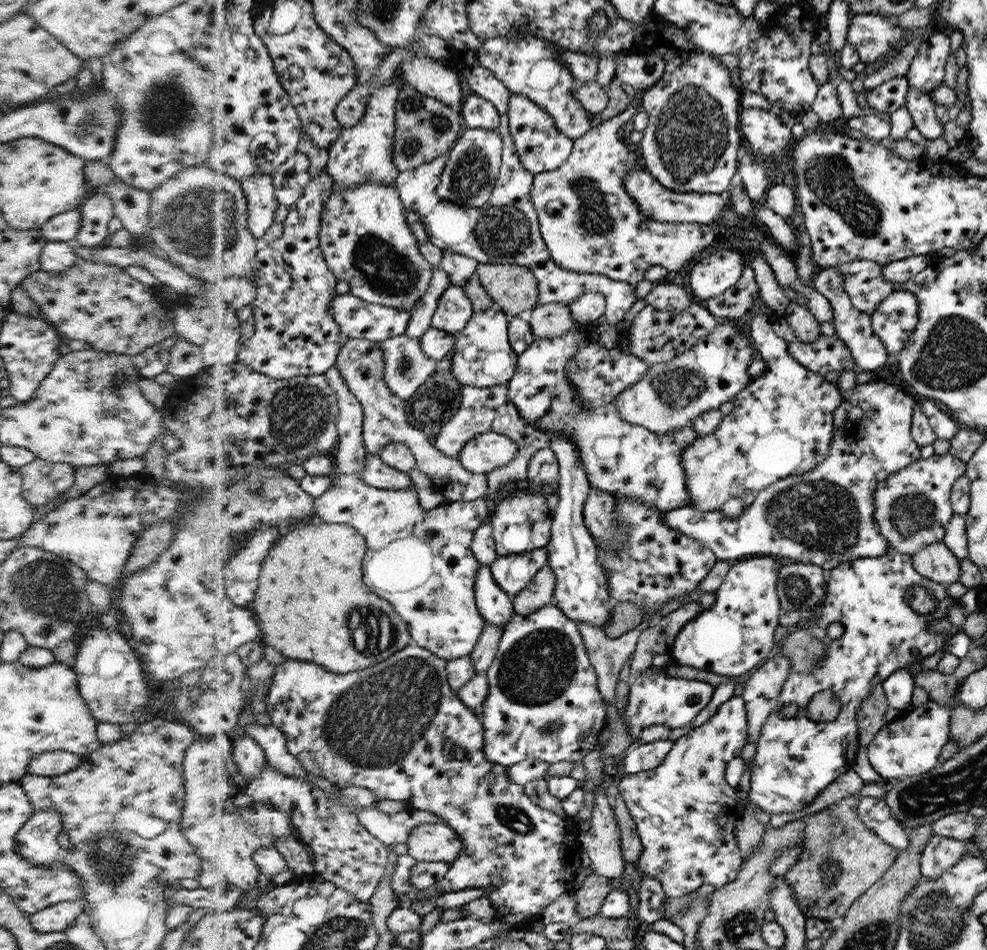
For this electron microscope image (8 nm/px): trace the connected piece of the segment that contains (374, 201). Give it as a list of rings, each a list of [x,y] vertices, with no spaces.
[[[377,182],[357,184],[351,190],[336,191],[322,214],[321,243],[326,260],[339,280],[350,284],[350,292],[377,305],[413,312],[433,288],[435,265],[426,258],[421,242],[407,218],[407,209],[396,186]]]

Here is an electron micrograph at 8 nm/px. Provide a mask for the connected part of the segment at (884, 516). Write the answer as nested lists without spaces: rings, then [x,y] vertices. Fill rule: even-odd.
[[[949,452],[919,458],[905,469],[891,474],[876,490],[876,525],[893,552],[914,556],[922,548],[941,542],[954,517],[952,492],[955,482],[965,474],[966,462]]]

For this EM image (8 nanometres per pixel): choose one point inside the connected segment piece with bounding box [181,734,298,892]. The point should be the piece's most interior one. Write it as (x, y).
(220, 814)

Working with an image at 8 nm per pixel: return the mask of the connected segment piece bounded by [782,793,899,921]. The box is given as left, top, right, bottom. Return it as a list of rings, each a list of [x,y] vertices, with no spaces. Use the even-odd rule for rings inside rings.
[[[859,793],[853,794],[850,797],[846,797],[837,803],[828,805],[825,809],[818,811],[814,814],[804,817],[806,822],[806,837],[804,838],[803,853],[797,860],[796,866],[790,868],[789,872],[782,876],[793,888],[793,894],[795,901],[799,904],[800,910],[806,915],[806,918],[822,918],[827,921],[834,920],[834,918],[840,918],[844,916],[845,912],[852,906],[852,903],[866,892],[870,886],[892,866],[892,863],[899,855],[899,850],[886,844],[879,838],[877,834],[866,828],[862,822],[860,822],[859,814],[857,813],[857,806],[860,802]],[[831,826],[842,829],[839,835],[834,835],[834,828]],[[827,862],[835,862],[837,864],[837,873],[833,878],[833,883],[827,885],[825,881],[825,872],[821,869],[823,864]]]

